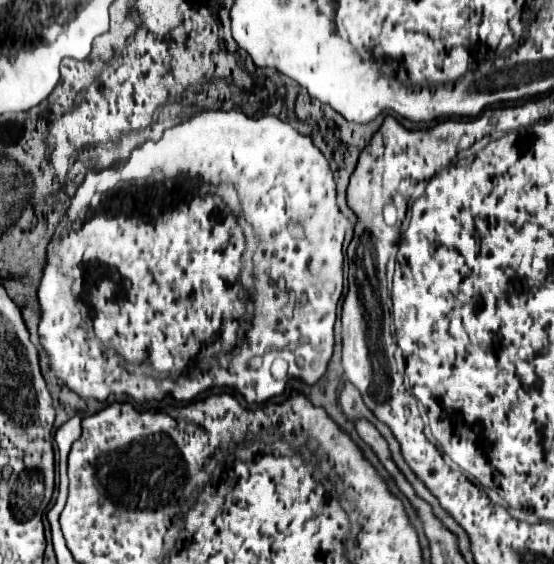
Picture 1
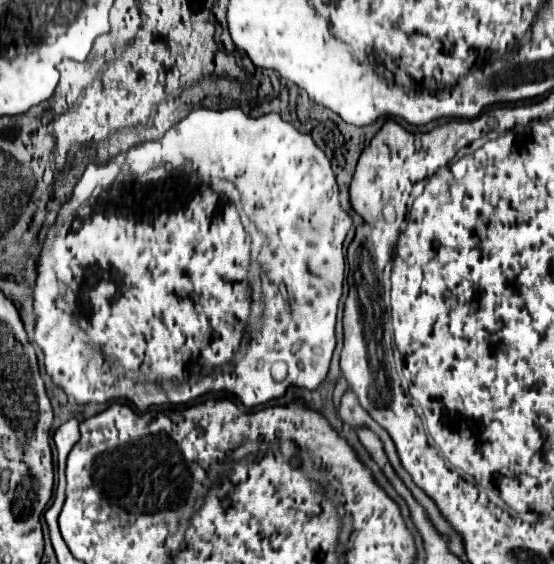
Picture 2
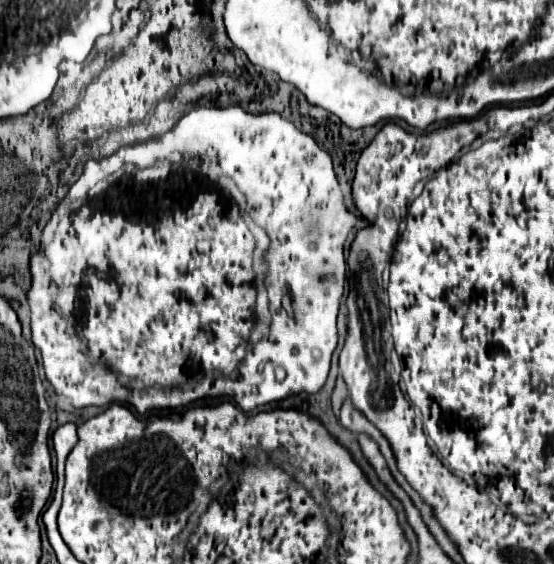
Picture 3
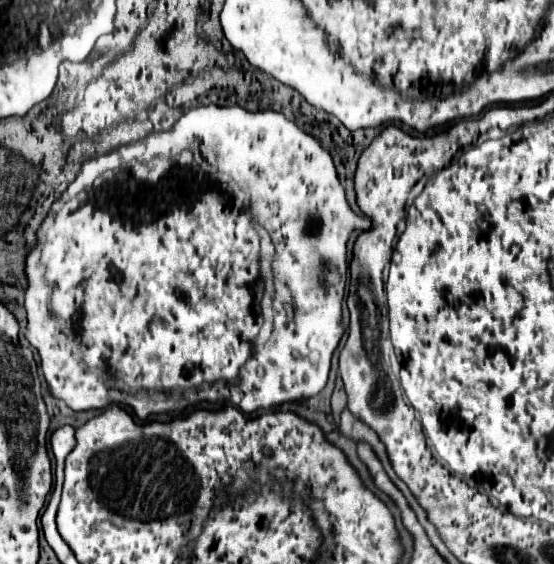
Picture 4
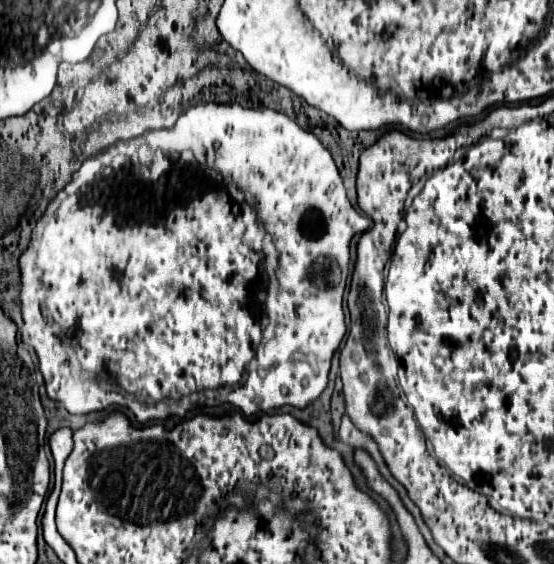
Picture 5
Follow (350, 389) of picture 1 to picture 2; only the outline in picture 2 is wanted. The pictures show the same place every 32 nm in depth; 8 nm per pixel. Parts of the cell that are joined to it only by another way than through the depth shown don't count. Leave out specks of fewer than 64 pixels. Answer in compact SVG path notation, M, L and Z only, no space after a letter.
M350 388L344 392L338 410L340 410L342 420L344 420L346 424L350 424L352 428L358 428L358 426L370 426L370 428L376 432L374 420L370 420L370 414L358 404L358 398L354 396L354 392L350 392Z

